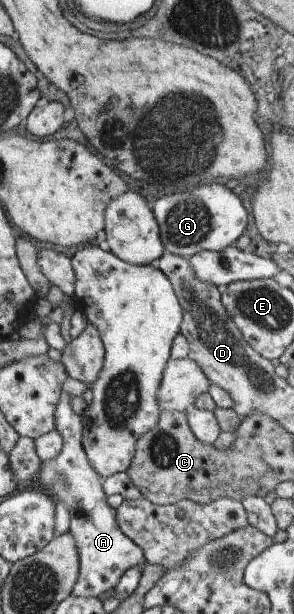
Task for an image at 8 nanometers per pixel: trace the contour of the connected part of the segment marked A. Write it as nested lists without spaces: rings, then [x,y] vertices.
[[[62,391],[61,404],[57,411],[57,430],[61,434],[63,449],[57,457],[44,461],[37,477],[56,502],[69,507],[69,531],[78,541],[81,571],[71,595],[84,598],[98,598],[113,589],[122,575],[132,567],[144,567],[145,552],[142,547],[127,536],[119,527],[117,511],[107,503],[103,476],[91,467],[87,459],[83,438],[85,437],[82,416],[75,413],[70,405],[69,393]]]

